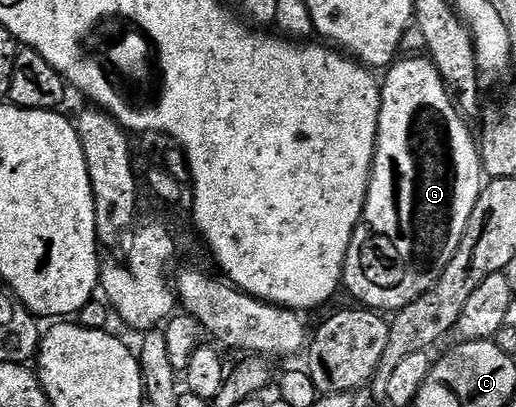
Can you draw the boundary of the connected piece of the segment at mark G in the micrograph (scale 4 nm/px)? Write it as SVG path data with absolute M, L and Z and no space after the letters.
M408 55L399 58L391 67L387 68L385 75L388 76L383 76L380 88L378 137L376 138L374 161L372 162L372 172L366 193L366 205L360 218L360 224L356 226L352 234L350 249L346 253L342 287L345 292L348 290L360 302L357 304L363 305L365 308L377 313L395 313L402 310L404 306L410 305L416 298L422 297L442 277L443 270L446 269L446 265L449 265L450 259L454 257L455 250L458 249L459 242L462 241L463 234L466 233L467 222L470 221L475 202L478 201L482 188L482 180L480 181L482 168L477 136L472 136L472 131L468 128L471 126L460 114L456 104L452 102L452 94L446 89L438 69L431 59L422 55Z

